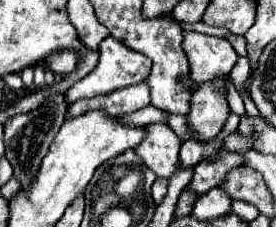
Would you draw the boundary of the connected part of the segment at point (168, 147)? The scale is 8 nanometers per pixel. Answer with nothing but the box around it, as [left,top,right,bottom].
[136,124,182,178]

